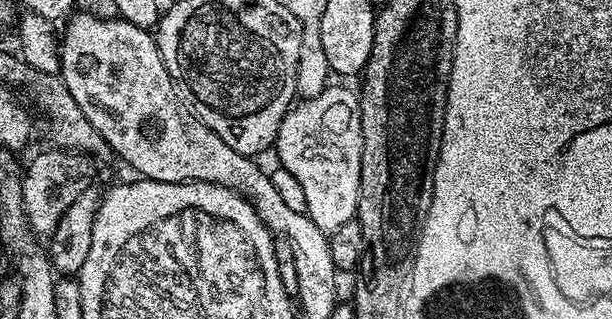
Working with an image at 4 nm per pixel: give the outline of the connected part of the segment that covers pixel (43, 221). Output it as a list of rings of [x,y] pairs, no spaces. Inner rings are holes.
[[[47,148],[47,153],[38,153],[25,166],[22,175],[24,191],[24,215],[30,224],[30,231],[38,239],[49,239],[56,231],[56,223],[64,216],[64,211],[84,191],[95,184],[94,165],[85,153],[70,153],[67,149]]]

